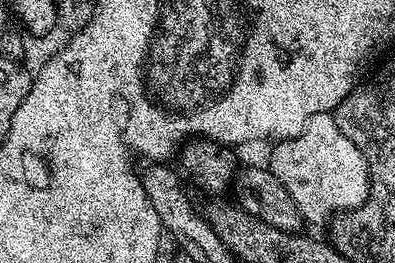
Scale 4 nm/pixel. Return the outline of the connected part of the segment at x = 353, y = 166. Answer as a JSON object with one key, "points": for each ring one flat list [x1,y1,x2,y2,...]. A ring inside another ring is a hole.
{"points":[[330,112,313,114,301,130,288,140,280,140,271,152,271,173,289,190,289,198,297,206,308,225,330,221,340,212,353,211,365,203,370,194,370,170,362,150,341,134,334,115]]}

